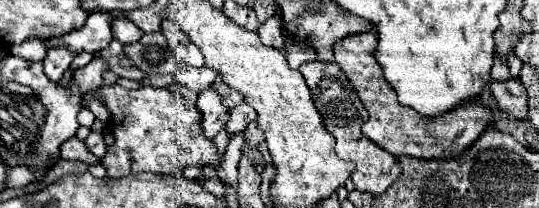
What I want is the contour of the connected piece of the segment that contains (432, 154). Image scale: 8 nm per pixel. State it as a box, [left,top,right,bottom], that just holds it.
[335,32,493,160]

